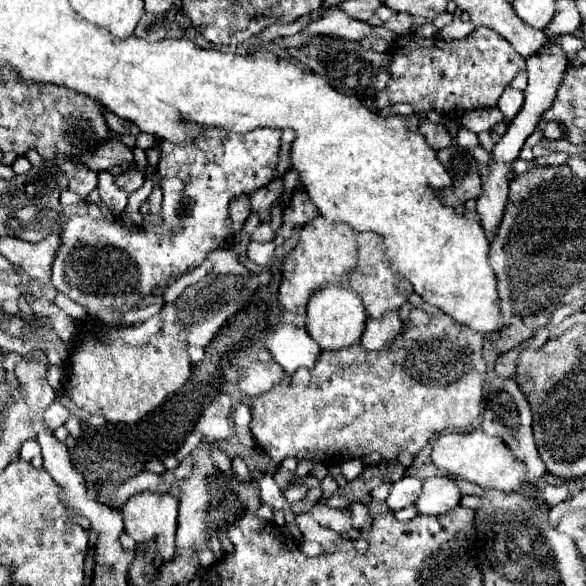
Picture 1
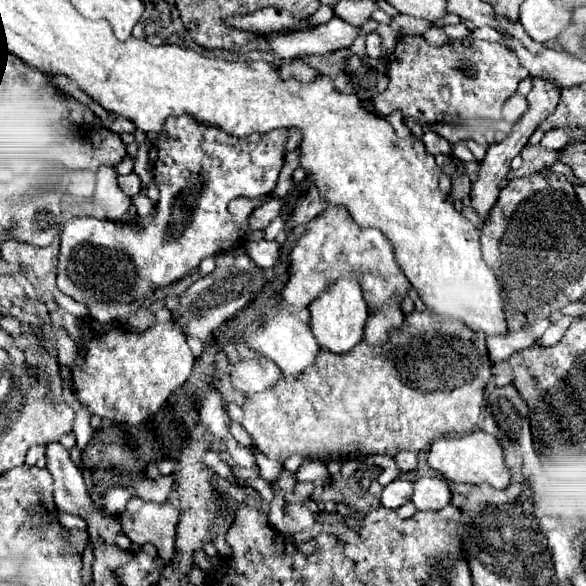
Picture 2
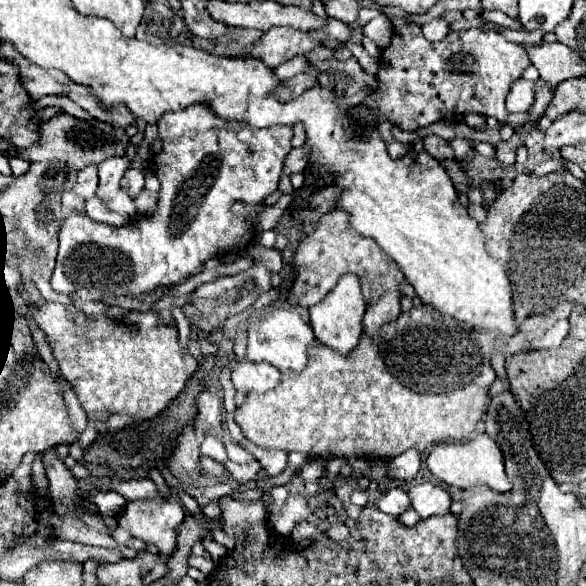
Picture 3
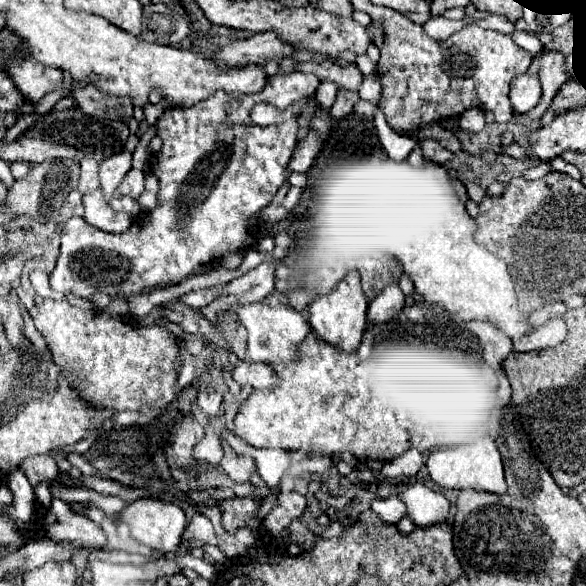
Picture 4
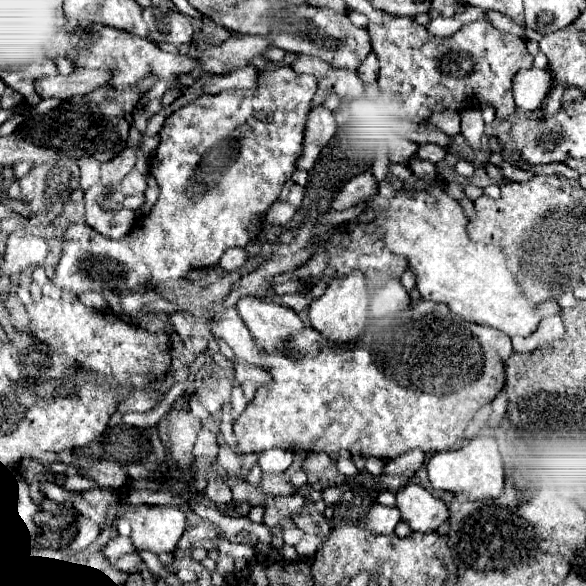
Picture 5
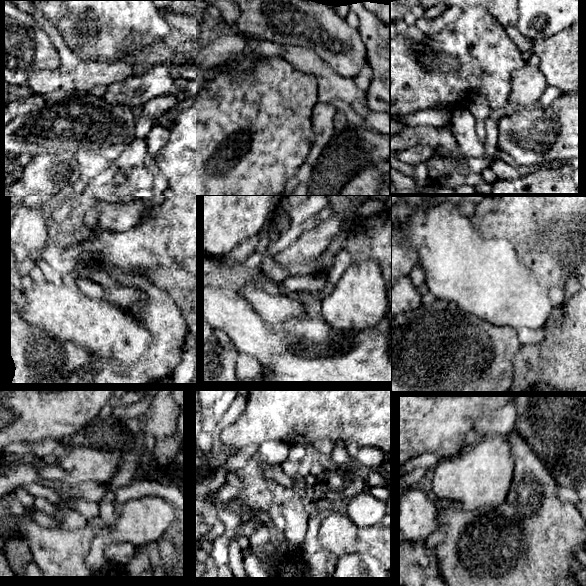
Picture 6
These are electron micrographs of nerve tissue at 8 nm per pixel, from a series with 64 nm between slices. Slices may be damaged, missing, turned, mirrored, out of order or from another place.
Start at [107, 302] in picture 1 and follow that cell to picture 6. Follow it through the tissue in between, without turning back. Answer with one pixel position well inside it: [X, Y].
[228, 156]

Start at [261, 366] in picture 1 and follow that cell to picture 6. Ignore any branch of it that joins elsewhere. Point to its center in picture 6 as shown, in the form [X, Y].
[247, 368]

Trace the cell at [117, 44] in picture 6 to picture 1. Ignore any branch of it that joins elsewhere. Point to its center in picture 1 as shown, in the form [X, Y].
[121, 13]

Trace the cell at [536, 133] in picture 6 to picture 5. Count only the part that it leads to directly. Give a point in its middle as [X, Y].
[582, 129]

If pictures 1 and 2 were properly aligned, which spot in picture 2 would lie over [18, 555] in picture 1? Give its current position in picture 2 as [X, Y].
[16, 554]

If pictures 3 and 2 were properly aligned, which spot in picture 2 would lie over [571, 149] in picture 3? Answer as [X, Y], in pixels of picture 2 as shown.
[564, 157]

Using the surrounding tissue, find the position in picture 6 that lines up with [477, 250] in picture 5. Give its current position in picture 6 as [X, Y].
[483, 246]

